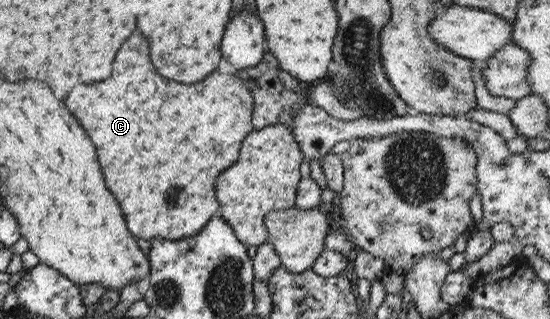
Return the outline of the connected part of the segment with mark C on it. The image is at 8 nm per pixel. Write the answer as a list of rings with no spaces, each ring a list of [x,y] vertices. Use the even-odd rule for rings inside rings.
[[[131,33],[131,37],[117,51],[115,61],[111,65],[111,77],[107,81],[103,81],[103,83],[91,83],[91,85],[75,85],[69,91],[69,95],[65,97],[63,103],[65,103],[67,111],[85,129],[87,137],[91,139],[91,143],[95,147],[95,153],[97,153],[97,163],[99,163],[101,175],[105,177],[103,183],[111,191],[111,195],[115,197],[115,201],[119,203],[119,209],[123,213],[123,219],[129,233],[134,238],[139,237],[139,239],[145,240],[151,240],[153,237],[178,240],[199,233],[199,230],[209,221],[209,218],[216,215],[218,211],[218,204],[214,197],[215,177],[223,169],[227,169],[229,165],[233,165],[237,161],[237,153],[239,153],[241,142],[252,131],[252,124],[250,123],[253,107],[252,97],[247,85],[241,81],[241,78],[235,72],[230,75],[222,75],[213,71],[211,75],[207,75],[207,79],[203,79],[203,81],[199,81],[195,85],[181,85],[181,83],[163,79],[163,77],[155,75],[155,71],[153,71],[153,67],[149,63],[149,57],[147,57],[147,45],[145,45],[143,39],[139,39],[137,33]]]

